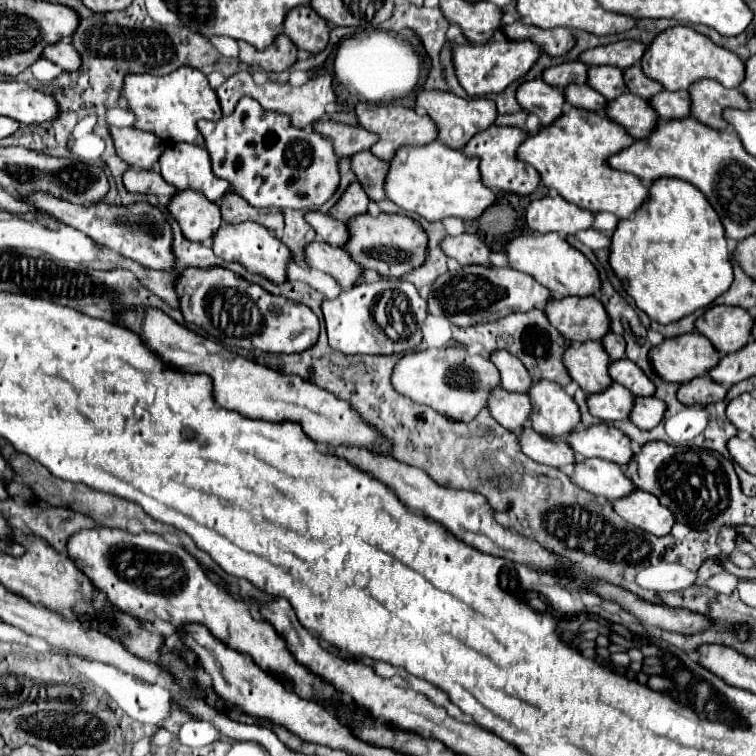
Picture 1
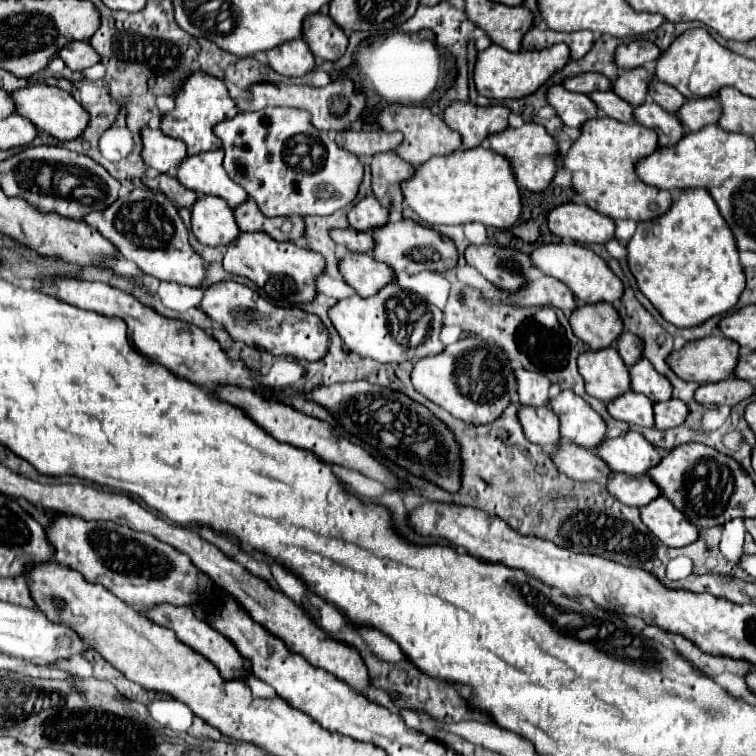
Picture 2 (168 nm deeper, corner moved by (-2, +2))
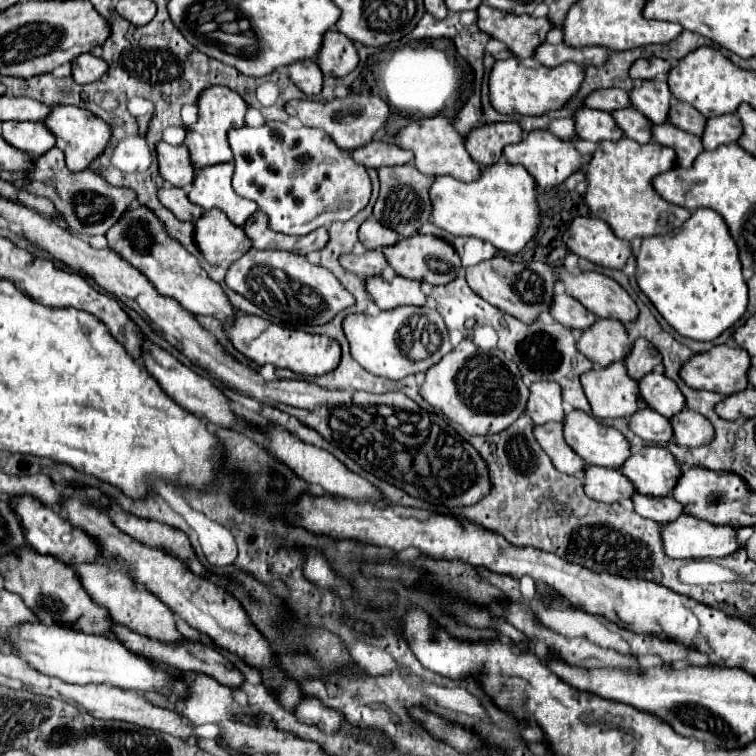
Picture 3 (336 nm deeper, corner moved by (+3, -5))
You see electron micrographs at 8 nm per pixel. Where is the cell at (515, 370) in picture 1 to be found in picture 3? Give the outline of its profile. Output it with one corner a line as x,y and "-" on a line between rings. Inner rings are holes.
535,382
531,384
531,396
527,402
527,414
535,420
535,424
547,424
551,420
563,422
563,396
561,386
557,382

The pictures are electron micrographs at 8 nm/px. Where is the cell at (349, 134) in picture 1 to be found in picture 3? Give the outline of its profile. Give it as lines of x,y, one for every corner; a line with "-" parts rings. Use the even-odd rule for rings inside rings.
371,142
365,148
359,148
359,152
351,154
353,160
367,168
381,168
381,166
401,166
413,162
413,152
403,150
391,142

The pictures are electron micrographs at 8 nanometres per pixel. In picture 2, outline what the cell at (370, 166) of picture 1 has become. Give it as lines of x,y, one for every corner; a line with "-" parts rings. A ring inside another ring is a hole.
376,153
370,163
372,171
372,191
376,199
388,209
388,211
402,211
404,201
400,195
400,183
414,173
414,167
406,161
402,161
396,153

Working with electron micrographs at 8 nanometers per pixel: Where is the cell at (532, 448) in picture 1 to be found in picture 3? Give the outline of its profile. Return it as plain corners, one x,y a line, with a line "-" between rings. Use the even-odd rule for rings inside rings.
589,466
585,468
585,492
589,498
605,504
613,504
619,500
631,500
637,492
633,482
617,470

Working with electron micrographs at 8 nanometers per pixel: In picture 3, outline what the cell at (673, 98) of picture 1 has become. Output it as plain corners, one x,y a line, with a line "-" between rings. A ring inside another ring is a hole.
725,114
717,118
709,118
709,124
705,128
703,144
705,150
715,150
723,144
735,144
741,138
741,120
737,114

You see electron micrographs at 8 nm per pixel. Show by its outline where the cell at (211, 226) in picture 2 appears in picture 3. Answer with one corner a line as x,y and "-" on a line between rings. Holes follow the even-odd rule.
221,210
203,212
195,222
195,240
205,260
215,266
231,266
253,248
243,228
231,224

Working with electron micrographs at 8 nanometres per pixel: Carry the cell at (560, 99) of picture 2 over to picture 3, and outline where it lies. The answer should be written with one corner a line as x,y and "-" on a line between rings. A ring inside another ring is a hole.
583,108
575,114
577,122
577,136
589,142
603,142
603,140
621,140
623,130
617,126
615,118
607,112
597,112
591,108

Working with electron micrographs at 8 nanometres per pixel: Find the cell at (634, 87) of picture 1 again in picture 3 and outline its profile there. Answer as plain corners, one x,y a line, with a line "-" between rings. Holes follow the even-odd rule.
673,102
673,112
669,116
669,122
681,130
687,130
691,134
701,136
705,130
707,118
685,102

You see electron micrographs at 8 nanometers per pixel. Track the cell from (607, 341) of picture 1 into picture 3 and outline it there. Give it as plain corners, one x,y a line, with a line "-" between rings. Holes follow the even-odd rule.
637,338
633,344
633,350
625,358
625,366
629,368
629,376
635,380
641,380
645,374
653,372
655,366
661,364
659,350
645,338

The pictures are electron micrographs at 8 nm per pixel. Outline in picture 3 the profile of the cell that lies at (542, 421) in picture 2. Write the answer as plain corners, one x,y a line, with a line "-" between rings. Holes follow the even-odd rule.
549,422
549,424
543,424
543,426
535,426
535,436
537,436
537,442
541,444
541,448
545,448
553,466
559,472
565,472
565,474
571,474
571,476
581,476
583,474
587,464
565,442
563,424

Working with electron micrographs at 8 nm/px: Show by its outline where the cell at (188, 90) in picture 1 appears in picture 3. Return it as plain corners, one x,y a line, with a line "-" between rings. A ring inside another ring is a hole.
213,86
207,88
201,98
199,98
199,122
191,128
187,128
187,138
185,144
189,148
191,160
195,168
203,166
213,166
221,162
233,162
233,152
227,142
227,132
231,128
241,128
245,126
245,114
247,114
247,102
233,90
225,86

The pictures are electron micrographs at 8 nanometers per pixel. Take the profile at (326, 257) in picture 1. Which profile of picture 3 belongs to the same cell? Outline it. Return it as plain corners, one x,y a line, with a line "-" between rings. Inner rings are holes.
381,274
375,280
367,280
369,296
381,310
393,310
399,306
425,306
427,296
421,290
421,282
401,278
397,274

